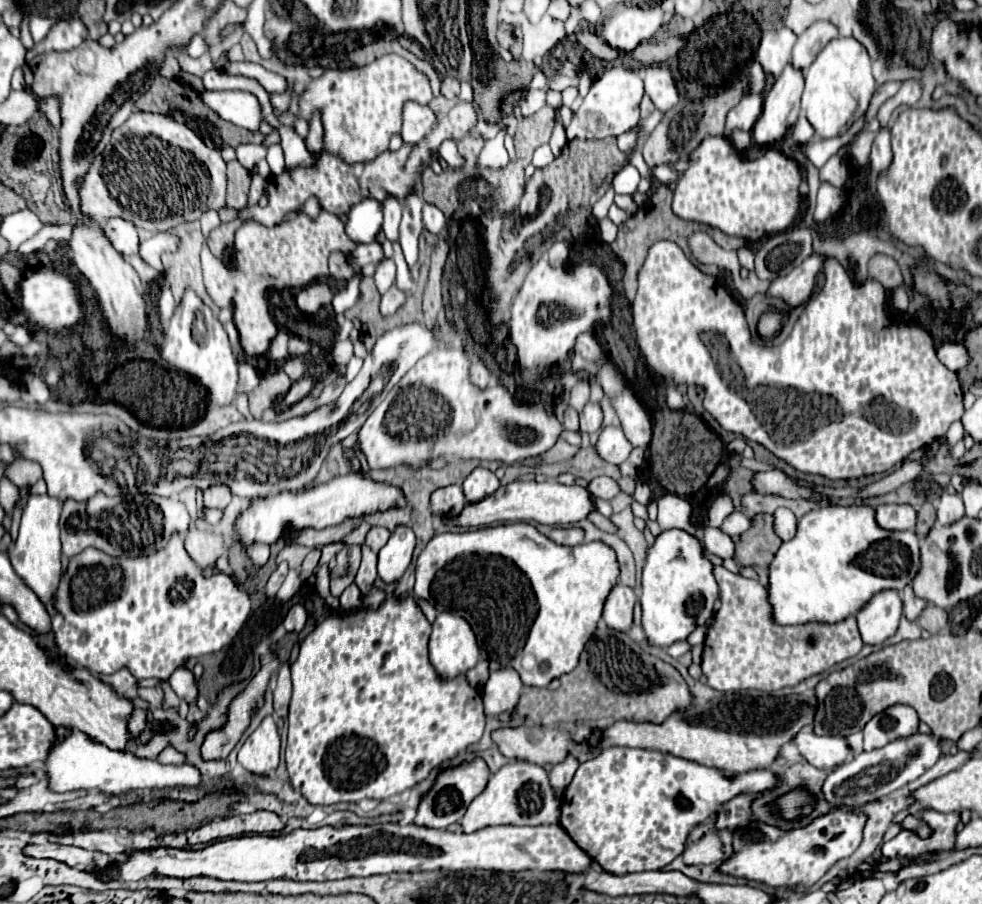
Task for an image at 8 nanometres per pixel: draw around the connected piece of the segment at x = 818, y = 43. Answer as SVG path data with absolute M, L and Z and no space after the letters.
M830 22L812 24L804 34L798 36L792 48L792 66L796 70L806 70L814 62L818 52L836 36L838 36L838 30Z

